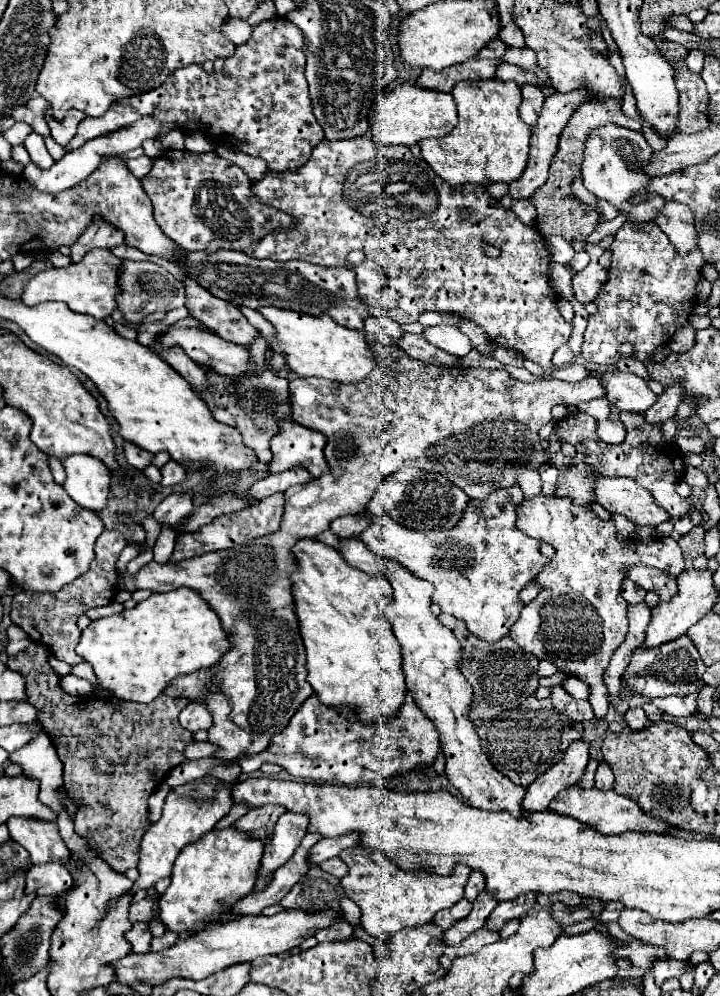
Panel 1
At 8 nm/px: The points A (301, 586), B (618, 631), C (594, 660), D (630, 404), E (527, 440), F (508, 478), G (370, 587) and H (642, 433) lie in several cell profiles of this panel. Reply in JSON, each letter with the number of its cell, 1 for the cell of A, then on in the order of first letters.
{"A":1,"B":2,"C":2,"D":3,"E":4,"F":4,"G":1,"H":5}

